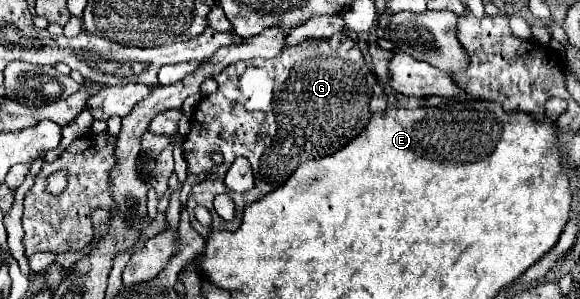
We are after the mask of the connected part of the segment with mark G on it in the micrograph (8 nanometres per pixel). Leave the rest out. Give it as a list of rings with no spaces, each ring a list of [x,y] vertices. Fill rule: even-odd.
[[[340,32],[334,34],[332,38],[326,38],[326,40],[310,40],[310,42],[304,42],[300,46],[286,46],[276,58],[270,58],[270,60],[242,60],[242,62],[230,64],[224,72],[220,72],[216,76],[216,82],[218,82],[218,90],[214,94],[210,94],[210,96],[204,96],[198,102],[196,112],[192,116],[192,130],[184,140],[184,156],[186,156],[190,172],[194,176],[198,176],[204,170],[212,170],[214,172],[214,180],[198,180],[192,186],[192,192],[190,192],[188,204],[186,204],[192,228],[198,234],[202,234],[204,238],[208,236],[210,230],[216,230],[216,228],[218,230],[236,230],[240,226],[240,222],[242,222],[242,210],[244,210],[246,204],[252,204],[252,202],[260,200],[262,196],[266,196],[268,192],[272,192],[278,186],[282,186],[302,162],[334,154],[334,150],[332,150],[332,134],[322,132],[322,128],[326,128],[330,124],[332,126],[346,124],[346,134],[356,136],[368,126],[370,118],[376,112],[386,110],[386,92],[378,84],[374,72],[368,68],[358,42],[352,40],[350,36],[340,34]],[[212,152],[220,152],[224,162],[216,164],[210,158]],[[238,156],[248,158],[250,164],[252,164],[254,180],[256,180],[252,192],[238,194],[238,192],[232,192],[224,184],[224,176],[226,176],[228,168],[232,166],[232,162]],[[216,194],[232,196],[232,200],[236,204],[236,216],[230,222],[222,220],[216,214],[216,210],[212,206],[212,200],[214,200]],[[198,204],[202,204],[202,206],[206,206],[210,210],[210,214],[212,214],[212,224],[210,226],[202,226],[196,220],[194,208]]]

